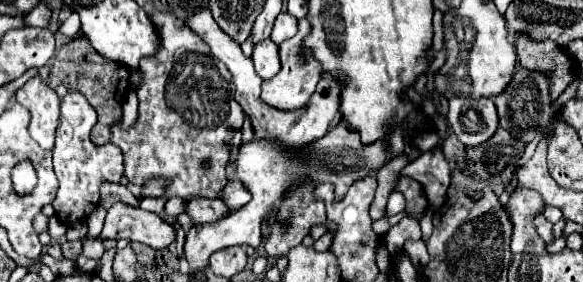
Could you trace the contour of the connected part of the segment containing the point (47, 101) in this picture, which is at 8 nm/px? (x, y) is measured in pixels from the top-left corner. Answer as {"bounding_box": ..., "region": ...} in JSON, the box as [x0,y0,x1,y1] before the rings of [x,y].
{"bounding_box":[17,78,59,150],"region":[[[31,78],[23,88],[17,90],[17,102],[31,112],[29,134],[43,148],[51,150],[55,140],[55,128],[59,118],[59,96],[41,78]]]}

